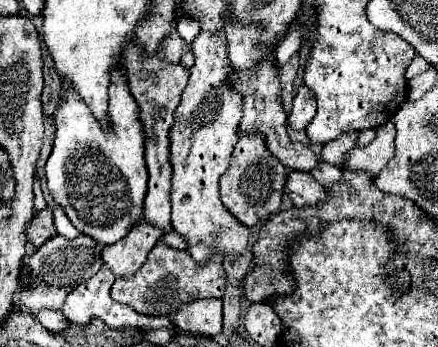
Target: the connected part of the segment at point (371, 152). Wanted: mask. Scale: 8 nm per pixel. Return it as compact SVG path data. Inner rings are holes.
M391 121L376 129L376 137L372 144L364 148L354 148L348 154L348 162L342 168L350 170L366 170L376 176L390 160L395 152L396 129Z

